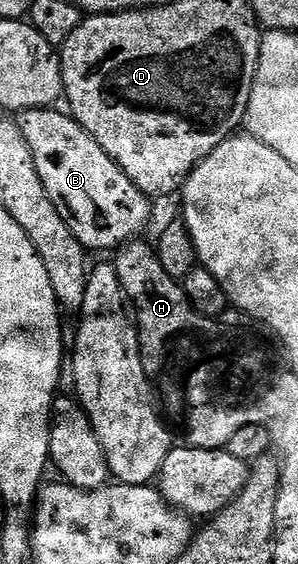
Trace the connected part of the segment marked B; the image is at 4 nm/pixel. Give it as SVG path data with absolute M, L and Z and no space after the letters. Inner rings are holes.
M57 108L27 109L25 113L17 114L18 129L24 135L28 147L32 151L32 159L36 163L36 171L44 183L44 191L48 191L48 199L62 213L64 223L76 235L76 239L88 251L94 249L117 250L126 242L133 241L146 229L150 221L151 198L139 191L128 179L128 175L111 157L106 154L104 147L84 131L69 112L57 113Z

